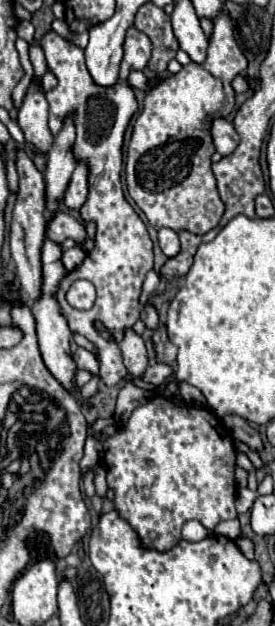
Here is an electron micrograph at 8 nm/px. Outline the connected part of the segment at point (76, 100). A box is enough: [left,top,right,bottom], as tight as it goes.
[41,30,153,386]

